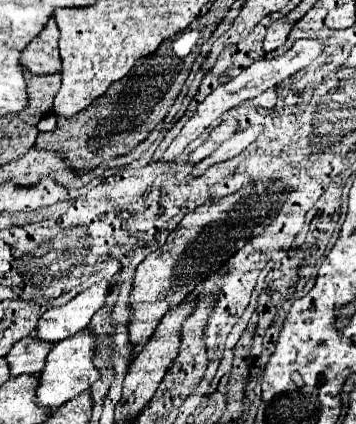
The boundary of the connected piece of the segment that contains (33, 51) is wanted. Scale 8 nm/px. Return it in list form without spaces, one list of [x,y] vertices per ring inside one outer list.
[[[48,22],[46,30],[36,36],[22,54],[22,64],[32,74],[58,74],[62,72],[62,60],[58,54],[58,38],[60,30],[56,22]]]

